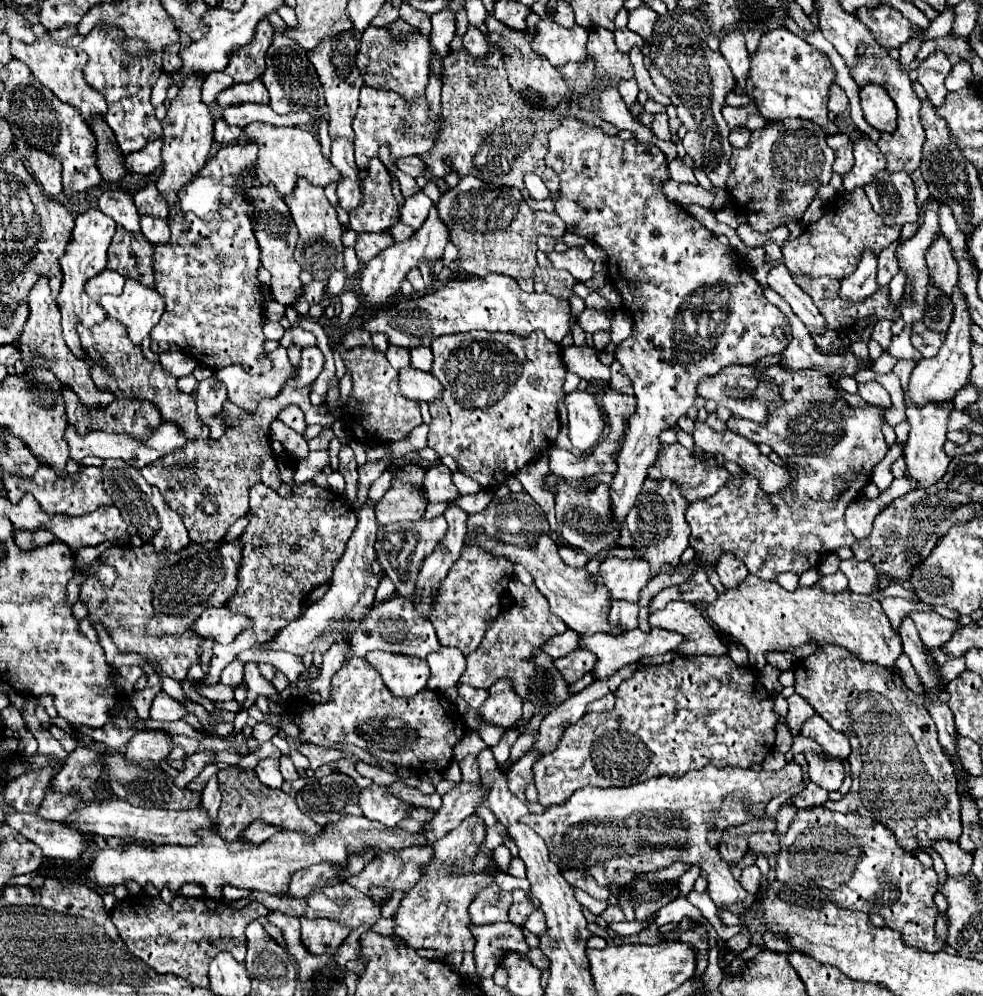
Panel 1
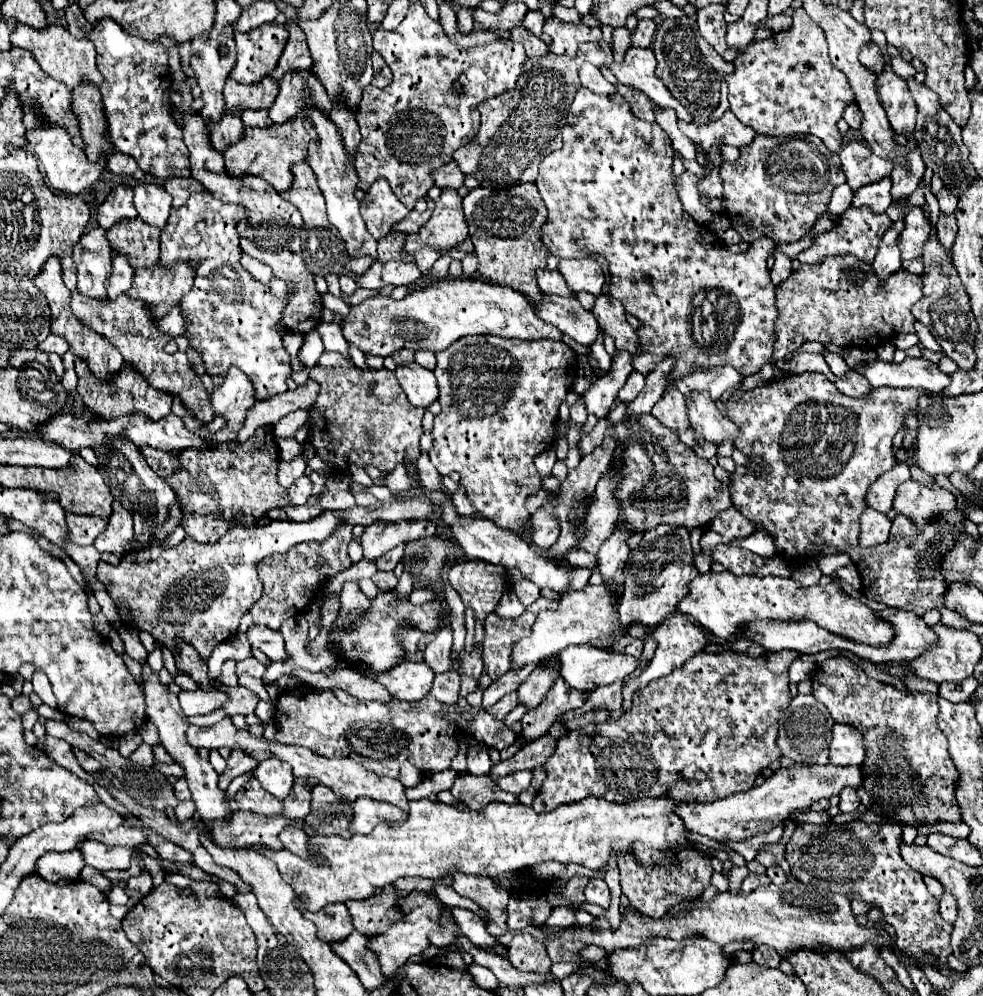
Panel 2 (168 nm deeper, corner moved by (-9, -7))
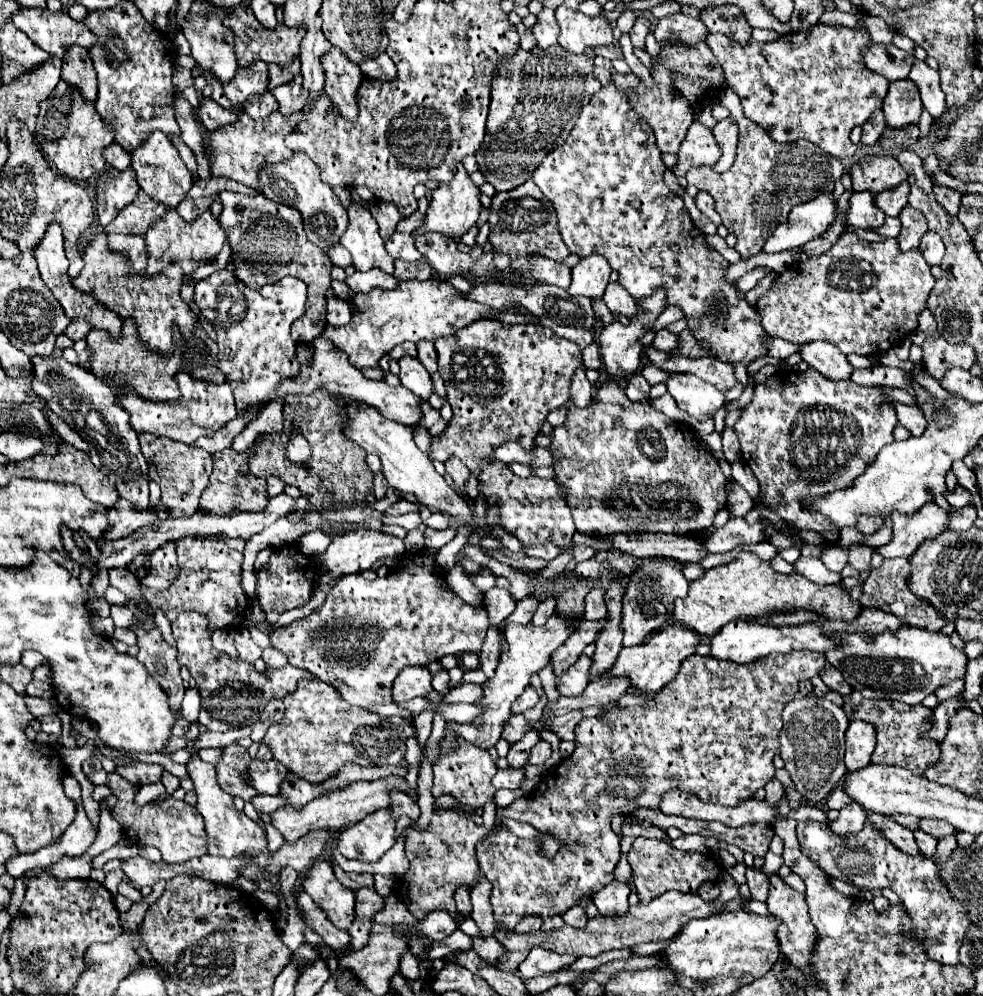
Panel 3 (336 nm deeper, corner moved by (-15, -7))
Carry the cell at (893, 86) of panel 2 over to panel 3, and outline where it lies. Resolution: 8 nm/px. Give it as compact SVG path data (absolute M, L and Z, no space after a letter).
M897 80L889 84L889 92L883 100L883 112L889 128L907 128L919 122L923 104L913 80Z

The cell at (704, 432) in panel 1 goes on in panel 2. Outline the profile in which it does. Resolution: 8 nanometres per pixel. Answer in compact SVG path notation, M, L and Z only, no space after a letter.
M691 392L687 412L691 428L705 440L715 444L721 444L721 440L727 436L735 440L737 426L717 410L715 402L707 392Z

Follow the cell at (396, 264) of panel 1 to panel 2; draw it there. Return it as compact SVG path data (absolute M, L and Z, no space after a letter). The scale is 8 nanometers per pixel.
M443 188L441 196L435 200L435 210L419 232L409 234L405 240L405 250L413 256L423 246L453 248L467 238L467 224L461 206L461 196L453 188Z

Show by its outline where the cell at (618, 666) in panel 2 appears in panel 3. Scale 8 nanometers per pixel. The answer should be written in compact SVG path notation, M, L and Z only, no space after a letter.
M581 654L579 660L567 670L567 676L563 680L557 680L557 690L561 696L579 696L585 686L589 684L589 672L591 672L591 658Z

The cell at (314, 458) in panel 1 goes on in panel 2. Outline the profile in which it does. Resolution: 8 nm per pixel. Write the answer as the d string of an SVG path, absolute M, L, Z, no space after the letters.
M301 476L297 482L293 482L293 486L287 490L289 500L293 504L307 504L309 496L311 496L311 480L307 476Z

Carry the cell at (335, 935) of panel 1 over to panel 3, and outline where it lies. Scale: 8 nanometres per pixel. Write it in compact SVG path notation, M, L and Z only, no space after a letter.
M319 860L309 868L307 880L303 880L303 890L327 914L333 926L349 930L355 920L355 892L335 878L329 862Z

